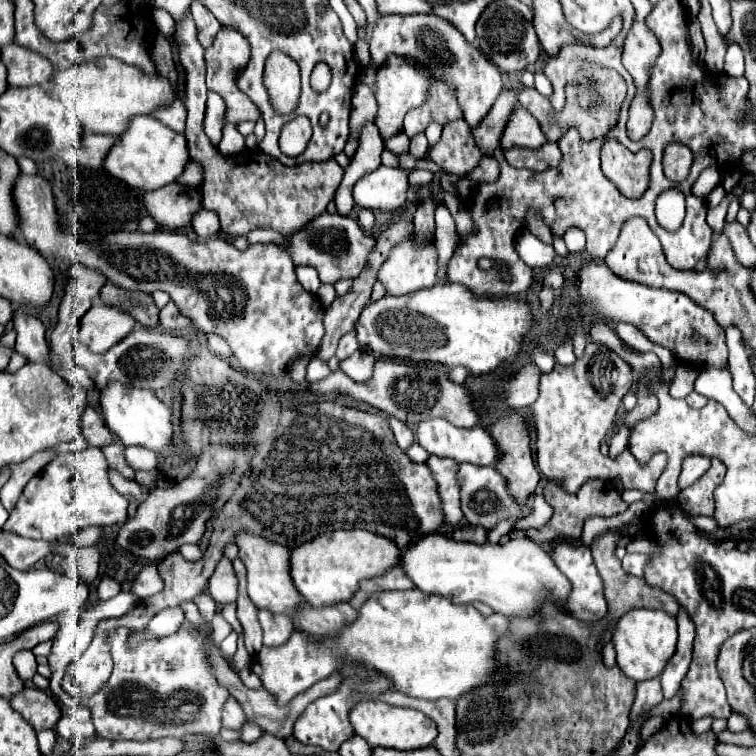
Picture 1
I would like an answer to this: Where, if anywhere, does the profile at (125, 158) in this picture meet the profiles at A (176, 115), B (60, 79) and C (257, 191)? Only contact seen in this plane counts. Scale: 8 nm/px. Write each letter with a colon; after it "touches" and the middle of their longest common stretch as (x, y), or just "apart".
A: touches (167, 125)
B: touches (133, 118)
C: touches (187, 146)

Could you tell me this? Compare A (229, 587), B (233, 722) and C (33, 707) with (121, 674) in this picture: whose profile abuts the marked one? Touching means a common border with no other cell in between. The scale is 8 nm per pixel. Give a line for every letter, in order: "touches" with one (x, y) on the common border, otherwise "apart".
A: touches (213, 599)
B: touches (221, 711)
C: touches (56, 699)

